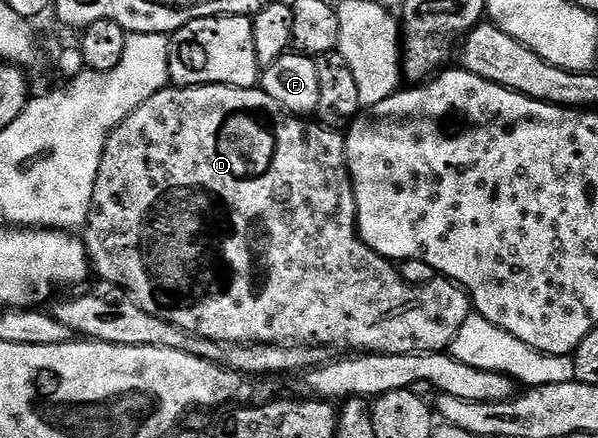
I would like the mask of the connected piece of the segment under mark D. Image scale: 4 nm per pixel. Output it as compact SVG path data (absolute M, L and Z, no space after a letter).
M190 86L190 87L187 87L187 88L186 88L186 89L183 89L183 90L182 90L182 91L181 91L181 92L174 92L174 93L178 93L178 94L170 94L170 93L171 93L171 92L163 92L163 93L161 93L161 94L157 94L157 95L156 95L156 96L148 96L148 100L144 100L144 101L143 101L143 102L138 102L138 103L137 103L137 105L135 105L135 107L136 107L136 108L135 108L135 110L134 110L134 111L132 111L132 112L131 112L131 114L129 114L129 113L127 113L127 114L126 114L126 115L125 115L125 117L123 117L123 119L122 119L122 121L121 121L121 122L119 122L119 123L118 123L118 125L117 125L117 126L115 126L115 127L114 127L114 129L113 129L113 130L111 130L111 131L110 131L110 133L109 133L109 134L107 134L107 135L106 135L106 143L105 143L105 144L104 144L104 152L103 152L103 153L102 153L102 155L101 155L101 156L100 156L100 172L96 172L96 188L95 188L95 189L94 189L94 191L93 191L93 192L92 192L92 204L91 204L91 205L90 205L90 214L89 214L89 216L88 216L88 217L86 217L86 227L85 227L85 230L84 230L84 241L85 241L85 243L86 243L86 254L87 254L87 256L88 256L88 257L89 257L89 258L90 258L90 265L91 265L91 267L92 267L92 270L93 270L93 273L94 273L94 274L95 274L95 275L97 275L97 274L98 274L98 275L97 275L97 277L98 277L98 278L99 278L99 279L101 279L101 281L103 281L103 282L111 282L111 283L112 283L112 284L116 284L116 285L117 285L117 286L119 286L119 287L120 287L120 288L124 288L124 289L125 289L125 290L127 290L127 291L128 291L128 292L129 292L129 294L131 294L131 295L132 295L132 297L134 297L134 298L135 298L135 299L136 299L136 301L138 301L138 303L139 303L139 304L140 304L140 308L144 308L144 312L152 312L152 316L160 316L160 320L168 320L168 321L169 321L169 322L171 322L171 323L172 323L172 324L176 324L176 325L177 325L177 326L179 326L179 327L180 327L180 328L184 328L184 329L185 329L185 330L187 330L187 331L188 331L188 332L189 332L189 334L195 334L195 336L196 336L196 337L197 337L197 338L207 338L207 339L208 339L208 340L212 340L212 341L213 341L213 342L220 342L220 343L223 343L223 344L253 344L253 343L256 343L256 342L272 342L272 343L275 343L275 344L310 344L310 343L313 343L313 342L315 342L315 343L317 343L317 345L319 345L319 346L321 346L321 347L323 347L323 348L335 348L335 347L334 347L334 346L351 346L351 348L352 348L352 349L354 349L354 350L351 350L351 351L354 351L354 352L369 352L369 353L371 353L371 354L436 354L436 353L439 353L439 352L446 352L446 351L449 351L449 349L450 349L450 345L451 345L451 344L453 344L453 342L454 342L454 341L455 341L455 340L456 340L456 336L457 336L457 335L458 335L458 333L459 333L459 332L460 332L460 328L464 328L464 320L468 320L468 319L469 319L469 318L470 318L470 316L471 316L471 313L472 313L472 303L471 303L471 300L470 300L470 295L469 295L469 293L467 293L467 291L465 291L465 290L463 290L463 289L462 289L462 287L461 287L461 286L459 286L459 285L458 285L458 283L456 283L456 282L451 282L451 281L450 281L450 279L448 279L448 278L443 278L443 277L441 277L441 276L435 276L435 278L434 278L434 279L432 279L432 281L431 281L431 282L430 282L430 283L428 283L428 284L427 284L427 285L426 285L426 286L413 286L413 285L412 285L412 284L408 284L408 283L407 283L407 282L405 282L405 280L404 280L404 279L403 279L403 278L402 278L402 276L401 276L401 273L400 273L400 270L399 270L399 267L398 267L398 266L397 266L397 265L395 265L395 263L394 263L394 262L393 262L393 261L391 261L391 259L388 259L388 258L385 258L385 257L384 257L384 256L380 256L380 255L379 255L379 254L377 254L377 253L376 253L376 252L375 252L375 251L374 251L374 250L373 250L373 248L371 248L371 247L370 247L370 245L369 245L369 244L368 244L368 243L366 243L366 242L365 242L365 240L364 240L364 239L362 239L362 237L361 237L361 236L359 236L359 234L358 234L358 213L357 213L357 212L356 212L356 196L355 196L355 195L354 195L354 185L353 185L353 184L352 184L352 180L351 180L351 179L350 179L350 169L349 169L349 168L348 168L348 160L347 160L347 159L346 159L346 140L345 140L345 137L343 137L343 135L342 135L342 134L341 134L341 133L339 133L339 131L338 131L338 130L337 130L337 129L334 129L334 128L331 128L331 127L329 127L329 126L323 126L323 125L321 125L321 124L319 124L319 123L318 123L318 122L317 122L317 121L314 121L314 120L312 120L312 121L306 121L306 120L303 120L303 119L302 119L302 118L301 118L301 117L298 117L298 116L293 116L293 115L289 115L289 114L287 114L287 113L286 113L286 111L284 111L284 110L282 110L282 109L281 109L281 108L280 108L280 104L276 104L276 100L272 100L272 96L268 96L268 95L267 95L267 94L265 94L265 93L264 93L264 91L262 91L262 90L261 90L261 88L255 88L255 89L252 89L252 90L249 90L249 89L248 89L248 88L236 88L236 87L235 87L235 86Z

